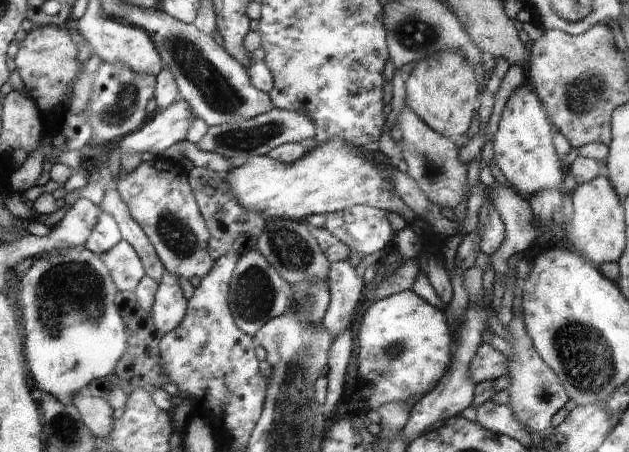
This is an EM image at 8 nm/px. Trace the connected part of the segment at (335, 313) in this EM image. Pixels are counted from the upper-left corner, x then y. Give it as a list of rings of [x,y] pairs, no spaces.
[[[349,258],[331,263],[327,273],[331,300],[323,317],[323,326],[335,336],[351,325],[354,309],[361,301],[364,287]]]

